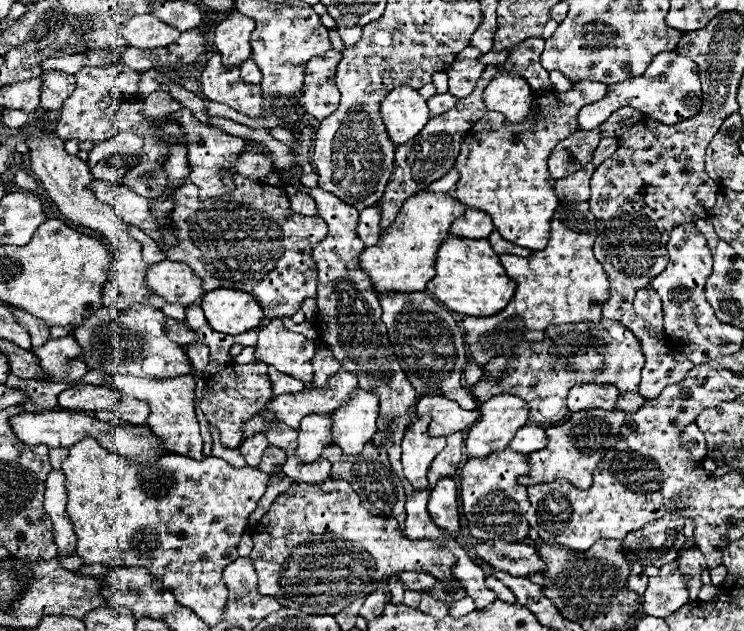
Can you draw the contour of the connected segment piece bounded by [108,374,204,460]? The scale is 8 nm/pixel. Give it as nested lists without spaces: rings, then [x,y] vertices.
[[[108,374],[110,386],[120,390],[122,394],[130,394],[150,406],[148,426],[152,426],[152,432],[164,440],[164,448],[168,448],[174,454],[184,454],[194,460],[202,460],[202,438],[198,430],[196,410],[194,410],[194,386],[196,380],[192,374],[176,376],[176,378],[134,378],[134,376],[122,376],[122,374]]]

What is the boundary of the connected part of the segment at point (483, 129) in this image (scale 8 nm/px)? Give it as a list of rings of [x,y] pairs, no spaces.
[[[576,82],[568,92],[544,90],[544,94],[536,94],[528,118],[520,124],[512,124],[503,114],[488,110],[460,146],[454,166],[460,170],[460,180],[452,194],[462,204],[488,212],[504,240],[530,250],[544,248],[548,244],[552,214],[558,208],[546,160],[552,146],[578,128],[576,116],[580,108],[604,98],[604,94],[606,86],[598,82]]]

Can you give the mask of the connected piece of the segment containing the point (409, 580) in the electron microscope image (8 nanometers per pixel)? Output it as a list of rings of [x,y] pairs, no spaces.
[[[404,572],[398,576],[404,582],[404,588],[420,590],[420,592],[429,590],[436,582],[436,579],[430,574],[408,574],[408,572]]]

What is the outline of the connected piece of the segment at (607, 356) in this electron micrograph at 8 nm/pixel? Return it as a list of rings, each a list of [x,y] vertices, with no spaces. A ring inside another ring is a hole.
[[[578,322],[554,326],[554,332],[544,332],[544,340],[540,342],[524,342],[510,356],[496,356],[490,362],[490,380],[498,388],[498,392],[488,392],[488,366],[486,376],[482,380],[482,392],[478,394],[476,384],[476,400],[488,402],[494,394],[512,394],[530,404],[528,420],[536,424],[552,424],[566,418],[566,394],[572,386],[580,382],[610,382],[620,392],[636,392],[640,384],[640,370],[644,366],[644,354],[640,348],[640,340],[620,322]]]

